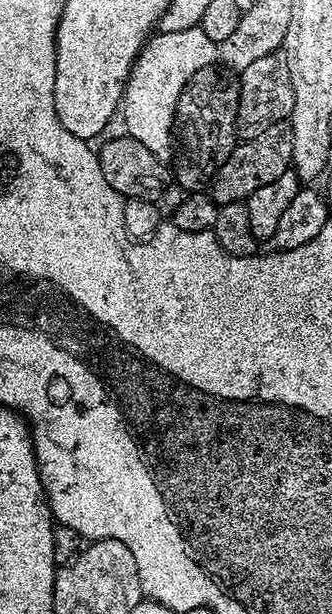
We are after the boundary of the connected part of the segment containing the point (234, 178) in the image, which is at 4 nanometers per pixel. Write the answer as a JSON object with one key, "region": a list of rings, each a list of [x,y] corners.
{"region":[[[280,120],[263,134],[255,134],[255,138],[241,140],[231,150],[227,162],[219,166],[211,181],[211,195],[219,206],[227,203],[245,201],[259,186],[267,186],[267,182],[275,182],[279,174],[290,171],[293,163],[293,147],[291,146],[291,126],[288,120]]]}

